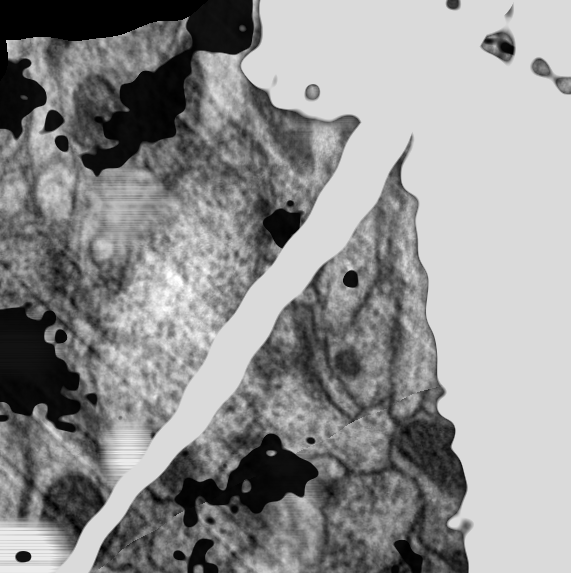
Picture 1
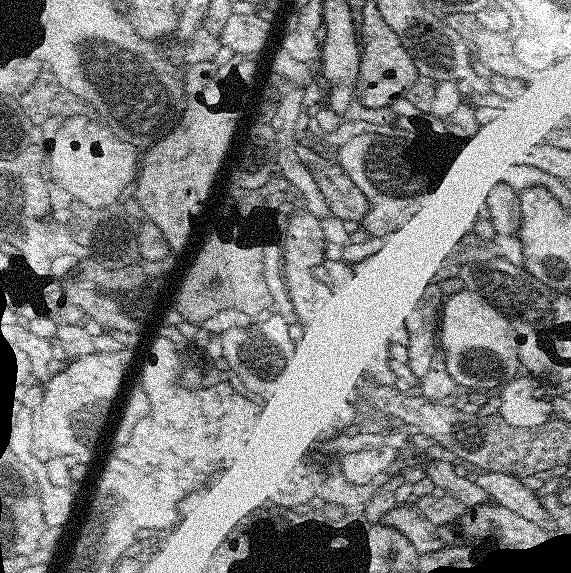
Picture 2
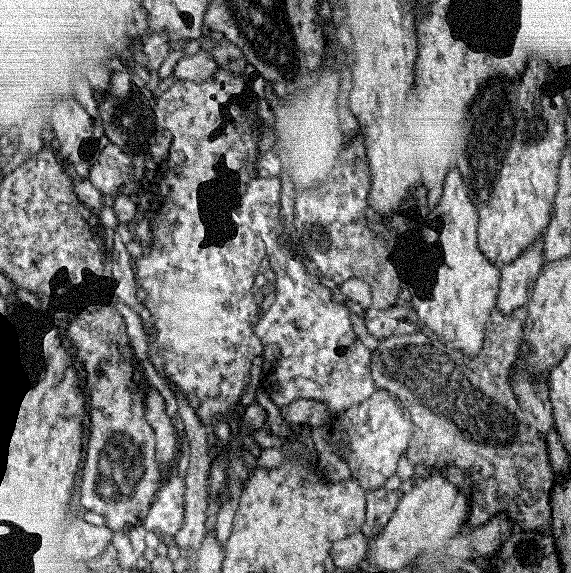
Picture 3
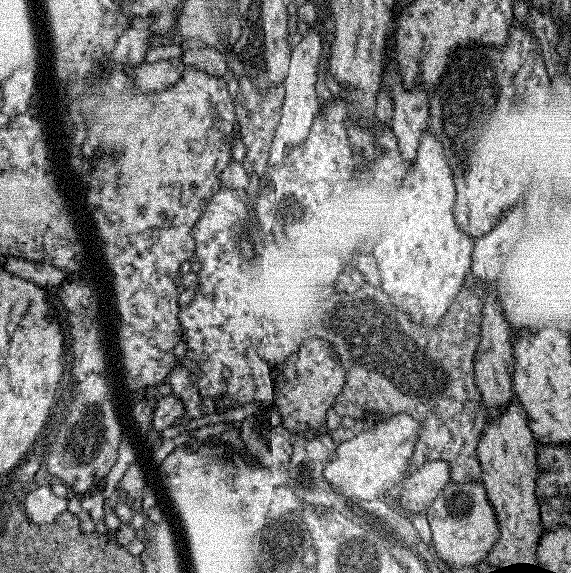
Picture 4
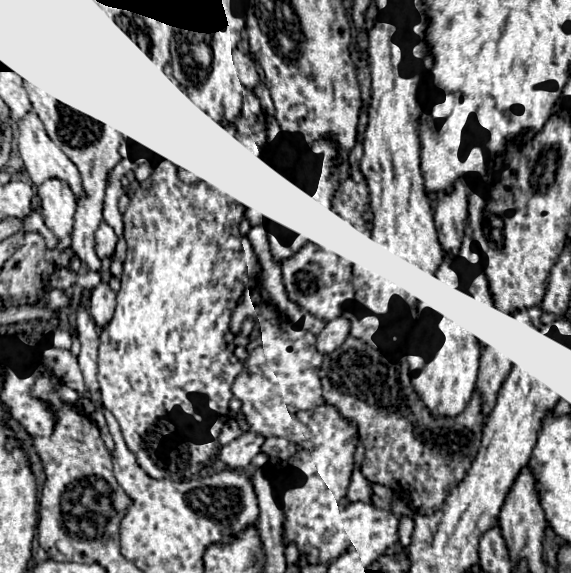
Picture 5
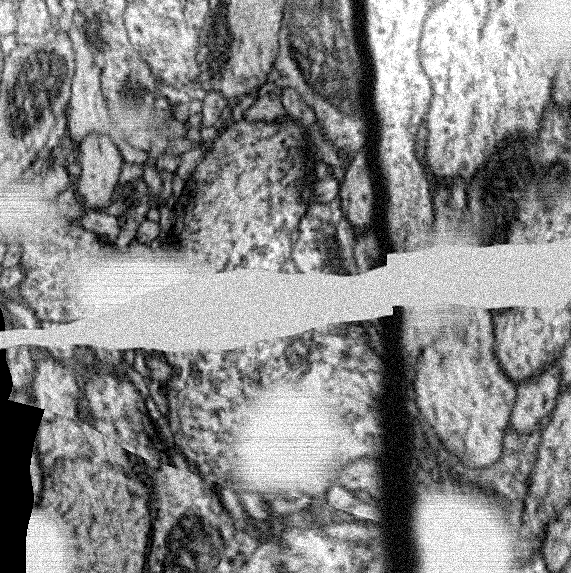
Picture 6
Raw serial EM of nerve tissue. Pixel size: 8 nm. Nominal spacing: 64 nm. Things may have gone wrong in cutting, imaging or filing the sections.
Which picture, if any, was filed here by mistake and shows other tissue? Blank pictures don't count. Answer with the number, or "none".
2

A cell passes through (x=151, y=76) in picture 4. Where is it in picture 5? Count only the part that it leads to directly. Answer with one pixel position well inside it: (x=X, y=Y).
(x=244, y=69)

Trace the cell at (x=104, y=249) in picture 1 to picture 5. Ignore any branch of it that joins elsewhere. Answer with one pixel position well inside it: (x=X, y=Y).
(x=105, y=243)

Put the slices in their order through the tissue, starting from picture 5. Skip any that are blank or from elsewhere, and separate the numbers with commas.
5, 1, 6, 3, 4

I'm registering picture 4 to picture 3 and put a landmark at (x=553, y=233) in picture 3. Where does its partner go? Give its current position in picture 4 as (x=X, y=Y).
(x=530, y=216)

